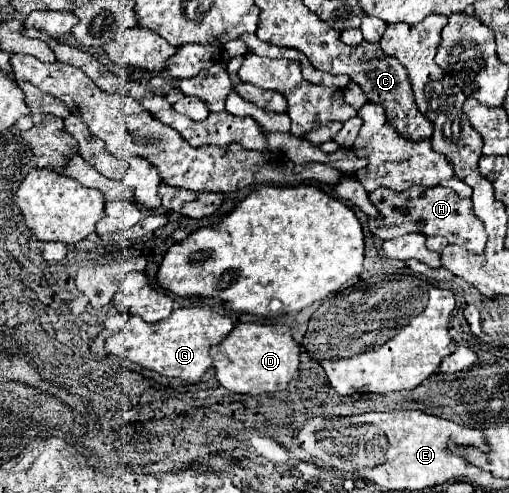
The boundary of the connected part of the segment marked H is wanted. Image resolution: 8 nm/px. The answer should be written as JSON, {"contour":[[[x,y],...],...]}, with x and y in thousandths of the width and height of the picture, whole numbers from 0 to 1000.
{"contour":[[[804,379],[800,387],[768,387],[768,383],[737,383],[725,391],[725,408],[741,420],[745,440],[725,440],[725,469],[733,477],[741,477],[745,485],[776,485],[788,481],[796,473],[831,473],[831,477],[866,477],[874,485],[882,485],[882,493],[906,497],[925,513],[945,513],[953,505],[953,489],[957,489],[957,473],[953,473],[953,456],[937,444],[937,436],[929,432],[929,412],[925,404],[910,404],[902,400],[890,383],[878,379]]]}

